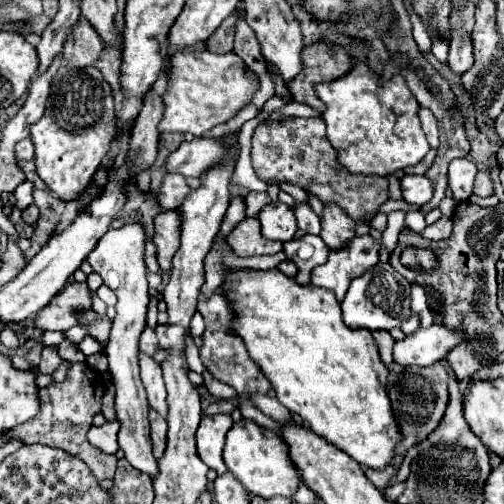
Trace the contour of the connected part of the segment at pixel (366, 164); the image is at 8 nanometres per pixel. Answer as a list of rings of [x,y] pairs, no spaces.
[[[358,46],[358,54],[350,56],[354,58],[350,74],[316,86],[318,98],[326,104],[326,112],[322,112],[322,120],[326,118],[326,138],[336,148],[340,164],[354,174],[378,176],[388,176],[418,164],[430,150],[430,144],[420,128],[420,104],[408,90],[404,78],[398,74],[398,78],[380,80],[370,70],[368,54],[362,46]]]

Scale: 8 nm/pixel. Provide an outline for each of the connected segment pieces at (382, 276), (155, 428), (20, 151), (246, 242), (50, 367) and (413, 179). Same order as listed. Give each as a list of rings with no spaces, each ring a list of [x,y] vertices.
[[[388,262],[376,264],[366,274],[354,278],[340,306],[342,320],[350,328],[390,330],[394,326],[400,326],[410,316],[410,282],[402,274],[398,274]]]
[[[150,410],[150,426],[152,426],[154,456],[160,458],[166,450],[166,420],[162,416],[158,416],[156,410]]]
[[[30,138],[20,140],[20,142],[16,144],[16,158],[18,158],[18,160],[32,160],[32,158],[34,158],[34,144],[32,144]]]
[[[258,218],[242,220],[232,234],[228,236],[228,244],[238,256],[256,256],[256,254],[276,254],[282,250],[282,242],[266,240],[260,234]]]
[[[56,346],[44,348],[44,350],[42,350],[42,360],[40,360],[40,364],[38,364],[38,372],[40,372],[40,374],[52,374],[52,372],[58,368],[60,362],[64,362],[64,360],[58,356]]]
[[[402,176],[402,194],[404,200],[412,206],[424,206],[430,202],[434,192],[434,186],[430,184],[430,178],[426,176]]]

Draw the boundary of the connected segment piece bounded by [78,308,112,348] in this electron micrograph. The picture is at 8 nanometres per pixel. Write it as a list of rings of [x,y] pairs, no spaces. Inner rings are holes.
[[[88,308],[88,310],[78,312],[78,324],[88,326],[88,336],[92,336],[96,342],[100,342],[102,348],[106,346],[110,326],[112,326],[112,320],[108,316],[100,316],[92,308]]]

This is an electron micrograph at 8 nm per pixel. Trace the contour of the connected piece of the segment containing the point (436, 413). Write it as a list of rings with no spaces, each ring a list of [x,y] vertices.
[[[434,364],[434,366],[426,366],[426,368],[418,368],[418,366],[406,366],[396,382],[388,388],[388,396],[392,402],[392,410],[394,410],[394,418],[398,420],[398,430],[402,434],[402,440],[398,442],[396,450],[394,450],[394,460],[390,466],[386,466],[384,470],[366,470],[366,478],[378,488],[384,490],[388,480],[394,476],[394,472],[398,470],[402,456],[406,454],[406,450],[410,446],[414,446],[416,442],[424,440],[442,420],[446,404],[448,404],[448,374],[446,374],[446,366],[444,364]]]

